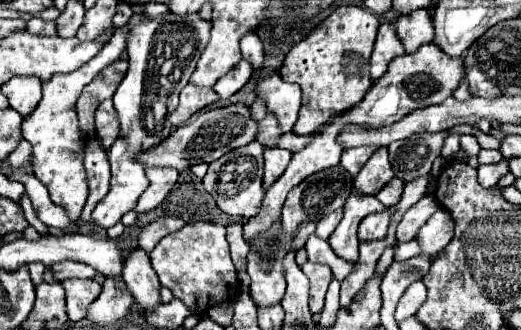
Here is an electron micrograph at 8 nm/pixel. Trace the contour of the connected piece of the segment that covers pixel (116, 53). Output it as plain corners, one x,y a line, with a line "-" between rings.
127,26
117,28
115,34
111,36
111,40
101,48
101,54
91,58
79,70
69,72
69,74
55,74
49,82
45,82
43,84
43,98
41,98
39,106
21,124
23,138
31,144
33,174
47,186
53,202
57,202
57,206
63,206
63,210
67,210
67,214
69,214
69,218
73,218
73,222
79,220
79,214
81,214
81,210
85,206
85,200
87,200
87,194
89,194
87,174
85,174
85,166
83,166
87,138
79,130
75,102
81,96
81,90
105,66
113,64
121,56
121,52
125,50
125,44
127,44
127,40
125,40
127,30
129,30

